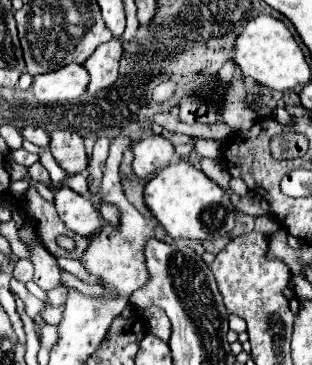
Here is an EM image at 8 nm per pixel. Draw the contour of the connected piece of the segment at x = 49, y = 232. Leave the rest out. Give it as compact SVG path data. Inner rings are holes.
M30 189L30 209L32 209L34 219L36 219L36 231L40 233L40 237L48 245L50 253L56 255L56 257L74 257L74 259L80 259L84 247L88 247L88 241L86 241L86 237L76 235L76 233L72 233L72 231L68 231L64 227L64 221L58 217L54 203L44 201L34 189ZM56 235L68 235L70 239L74 239L76 247L72 251L62 249L56 243Z

